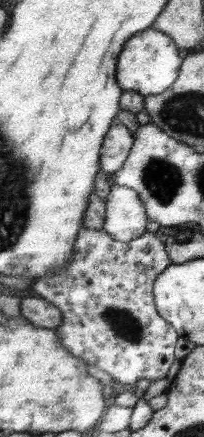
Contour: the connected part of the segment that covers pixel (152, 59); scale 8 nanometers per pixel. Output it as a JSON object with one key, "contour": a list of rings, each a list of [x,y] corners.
{"contour":[[[149,28],[147,31],[133,35],[125,43],[124,50],[116,64],[117,79],[124,92],[137,92],[141,96],[160,95],[168,90],[179,78],[180,66],[183,59],[179,57],[180,49],[176,41],[168,33]]]}

